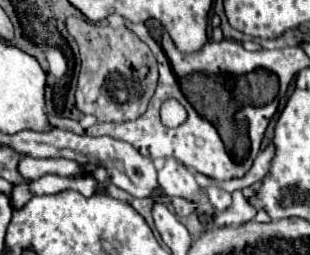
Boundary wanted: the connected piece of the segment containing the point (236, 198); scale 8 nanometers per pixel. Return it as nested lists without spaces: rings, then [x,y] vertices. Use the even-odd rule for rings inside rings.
[[[241,190],[232,193],[232,207],[228,211],[222,211],[216,219],[218,225],[242,225],[246,221],[252,221],[256,215],[256,209],[248,203]]]

